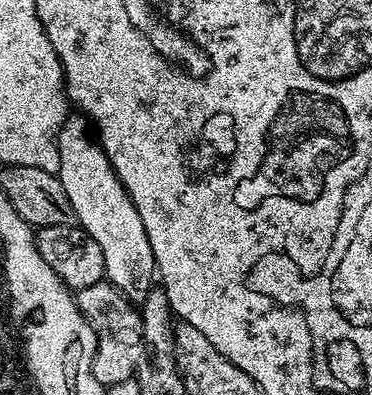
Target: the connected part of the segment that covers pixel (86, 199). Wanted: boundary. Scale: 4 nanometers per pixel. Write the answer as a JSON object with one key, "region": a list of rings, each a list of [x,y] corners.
{"region":[[[70,114],[64,119],[64,125],[56,139],[58,142],[58,158],[60,159],[59,178],[62,190],[66,190],[66,198],[70,198],[72,215],[75,223],[83,228],[98,247],[104,259],[104,275],[108,283],[124,293],[133,302],[143,302],[154,287],[157,279],[156,263],[150,250],[150,238],[146,238],[146,226],[142,226],[142,218],[138,218],[138,210],[130,198],[130,194],[122,186],[114,166],[110,166],[110,158],[106,158],[103,146],[90,131],[90,124],[83,115]]]}

